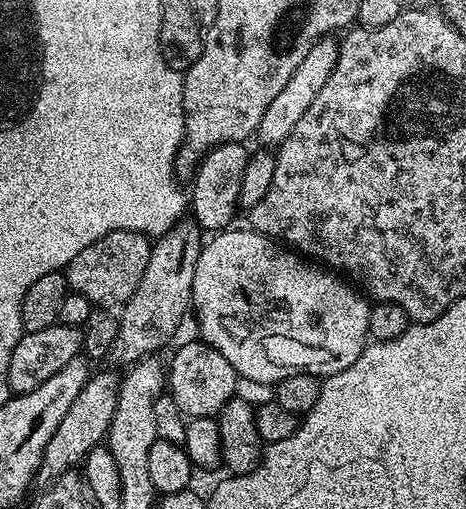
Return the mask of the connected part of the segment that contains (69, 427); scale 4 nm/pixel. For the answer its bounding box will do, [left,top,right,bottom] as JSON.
[36,367,120,486]

